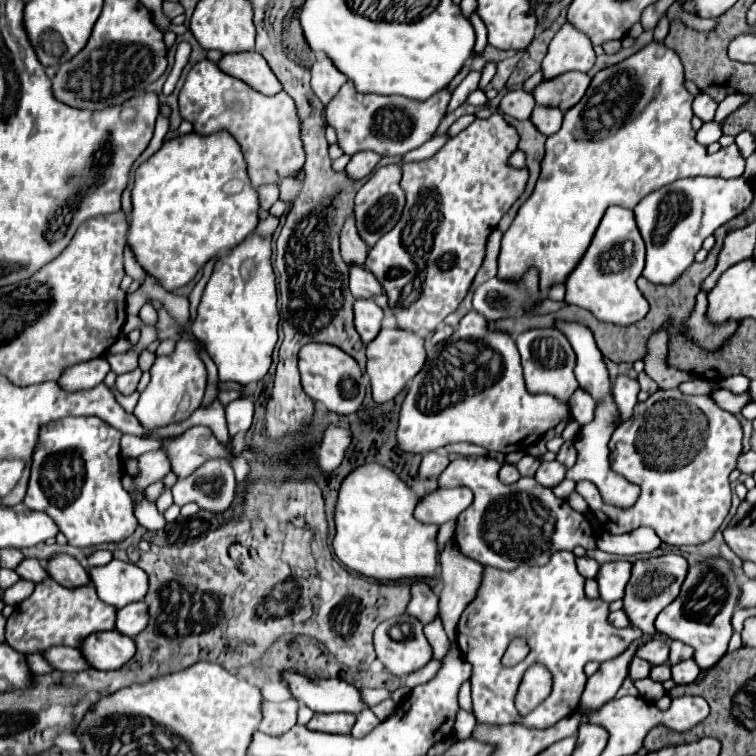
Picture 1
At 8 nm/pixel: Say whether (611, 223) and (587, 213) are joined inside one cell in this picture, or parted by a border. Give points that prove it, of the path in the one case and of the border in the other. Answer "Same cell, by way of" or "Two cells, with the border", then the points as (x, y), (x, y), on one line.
Two cells, with the border (564, 283), (568, 274), (577, 266), (580, 258), (583, 257), (588, 246), (591, 244), (593, 235), (605, 211), (612, 206), (623, 206), (633, 210)

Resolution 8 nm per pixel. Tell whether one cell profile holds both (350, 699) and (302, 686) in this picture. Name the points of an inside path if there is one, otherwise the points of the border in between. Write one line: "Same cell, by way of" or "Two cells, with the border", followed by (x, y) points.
Same cell, by way of (326, 697)

